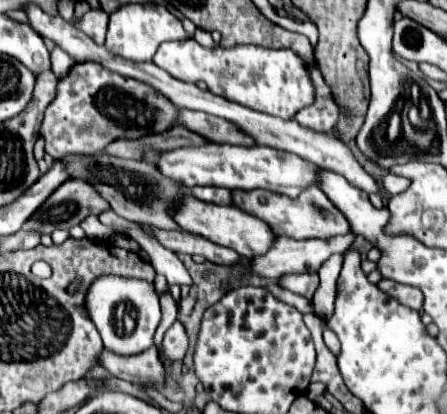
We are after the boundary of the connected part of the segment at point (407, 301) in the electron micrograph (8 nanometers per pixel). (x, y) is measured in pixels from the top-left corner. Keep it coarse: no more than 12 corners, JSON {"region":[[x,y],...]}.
{"region":[[382,279],[378,287],[402,305],[422,311],[416,287]]}

